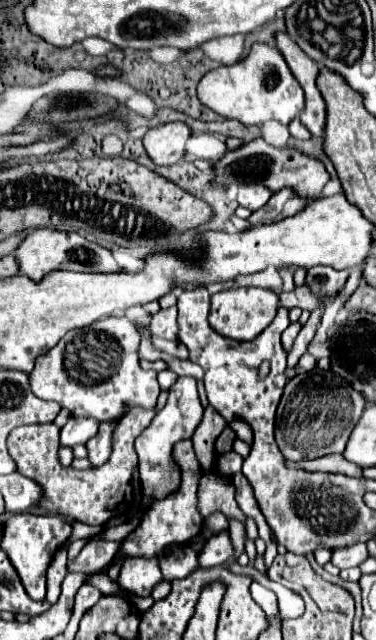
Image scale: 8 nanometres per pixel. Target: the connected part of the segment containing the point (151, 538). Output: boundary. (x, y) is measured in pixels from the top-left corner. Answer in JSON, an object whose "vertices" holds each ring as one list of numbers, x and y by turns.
{"vertices":[[189,440,179,442,175,446,175,460,181,466,181,474,183,474,179,492,173,492,165,500,159,500,159,502,151,504,151,508,145,512,139,528,123,540,123,546,121,546,119,554,115,556,115,560,137,558,137,556,153,558,161,550,165,550,167,546,185,546,185,544,189,544,201,532,203,516,201,516,199,506,197,506,197,484,199,484,199,476,201,476,201,466,195,458,193,444]]}

